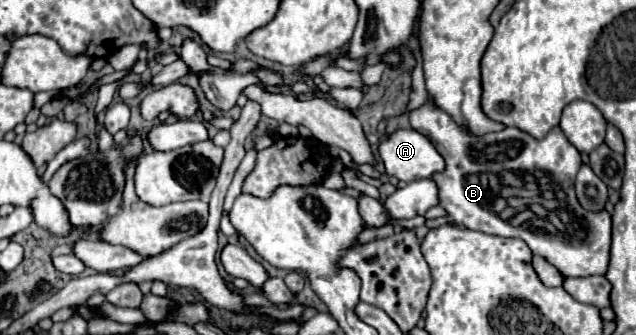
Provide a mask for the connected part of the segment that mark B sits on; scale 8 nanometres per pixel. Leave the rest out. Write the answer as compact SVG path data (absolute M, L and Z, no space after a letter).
M430 97L422 107L410 111L408 117L410 125L422 133L446 161L444 171L432 175L434 183L438 185L438 205L446 211L446 217L428 219L428 229L452 223L500 237L518 237L532 249L534 255L550 261L564 277L588 277L606 273L612 238L610 215L606 209L600 213L586 211L578 203L578 197L574 195L574 177L582 161L578 149L566 139L560 127L554 127L542 141L514 127L506 127L498 133L470 135L470 131L466 131L466 127L458 127L458 123L454 123L446 111L438 111L438 107L434 107L434 99Z

